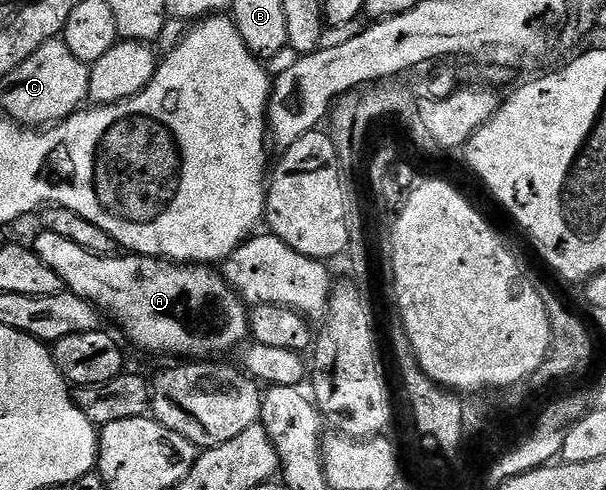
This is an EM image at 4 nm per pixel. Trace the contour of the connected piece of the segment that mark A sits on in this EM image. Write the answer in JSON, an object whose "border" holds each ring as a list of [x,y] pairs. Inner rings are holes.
{"border":[[[46,231],[33,239],[33,248],[41,263],[46,263],[53,267],[53,271],[57,271],[70,292],[85,298],[106,316],[108,313],[127,332],[129,340],[136,341],[145,349],[195,353],[191,355],[219,355],[222,349],[231,349],[239,344],[242,346],[248,340],[248,306],[232,289],[222,272],[210,264],[172,263],[167,259],[140,255],[115,257],[116,255],[91,253],[85,247],[77,247],[73,239],[61,239],[61,235]]]}

